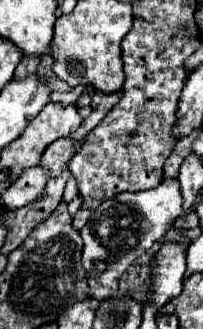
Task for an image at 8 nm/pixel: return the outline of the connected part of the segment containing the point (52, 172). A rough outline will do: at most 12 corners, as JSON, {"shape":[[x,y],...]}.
{"shape":[[69,136],[47,146],[41,166],[57,176],[69,166],[83,140],[71,148]]}

